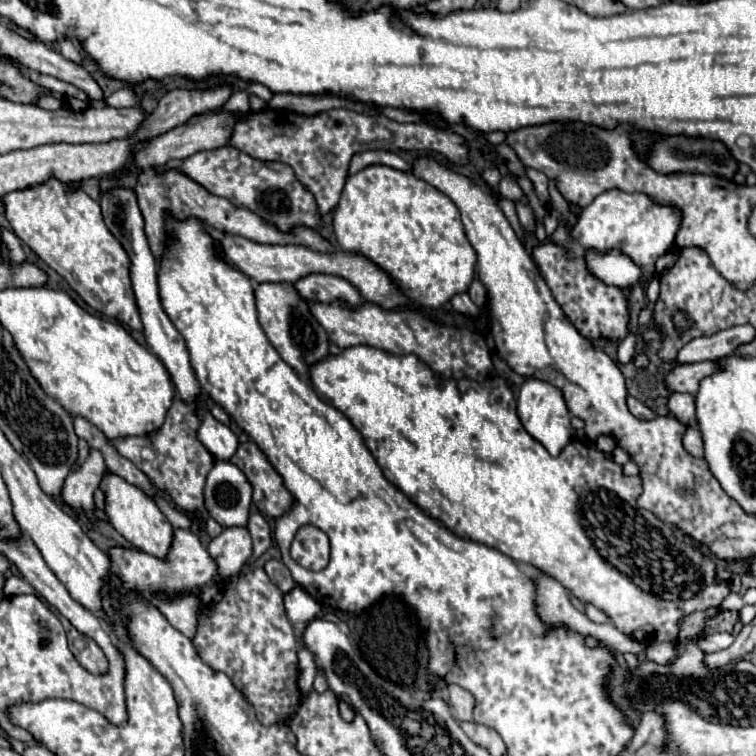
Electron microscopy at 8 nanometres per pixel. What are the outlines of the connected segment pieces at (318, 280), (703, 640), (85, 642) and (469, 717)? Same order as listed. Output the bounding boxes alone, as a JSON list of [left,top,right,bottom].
[[293,274,363,306],[697,632,735,652],[67,624,107,674],[449,686,475,722]]

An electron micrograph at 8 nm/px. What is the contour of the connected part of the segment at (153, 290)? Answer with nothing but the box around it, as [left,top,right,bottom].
[99,188,203,400]

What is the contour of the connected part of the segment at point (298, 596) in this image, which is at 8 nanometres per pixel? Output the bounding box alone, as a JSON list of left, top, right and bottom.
[285,586,321,640]

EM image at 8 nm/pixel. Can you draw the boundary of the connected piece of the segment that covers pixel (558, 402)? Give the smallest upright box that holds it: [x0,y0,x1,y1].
[517,378,575,456]

